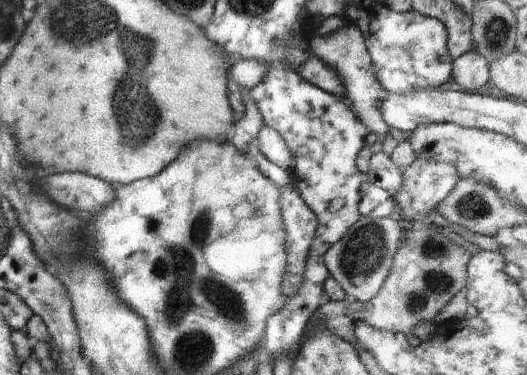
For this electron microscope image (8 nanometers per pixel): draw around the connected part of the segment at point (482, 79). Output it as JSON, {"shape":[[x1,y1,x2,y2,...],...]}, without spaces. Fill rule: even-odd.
{"shape":[[475,49,453,59,452,66,453,80,465,91,479,90,490,80,488,63]]}

